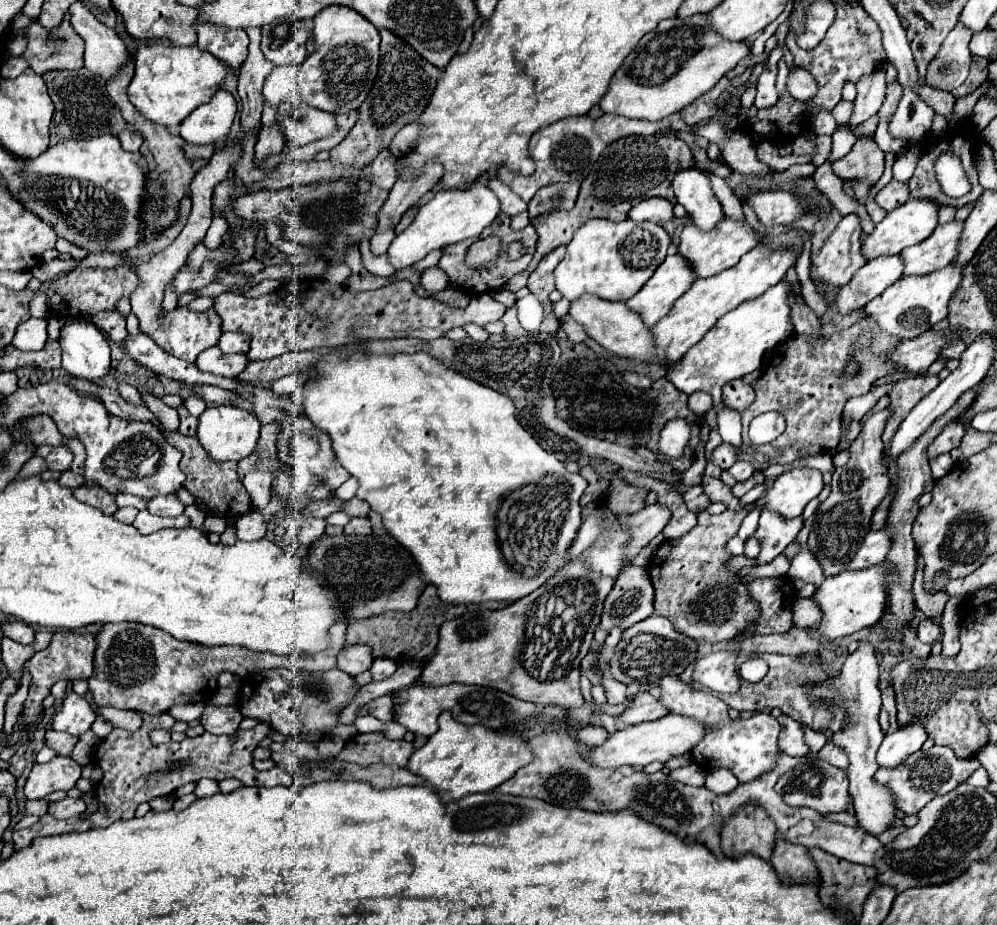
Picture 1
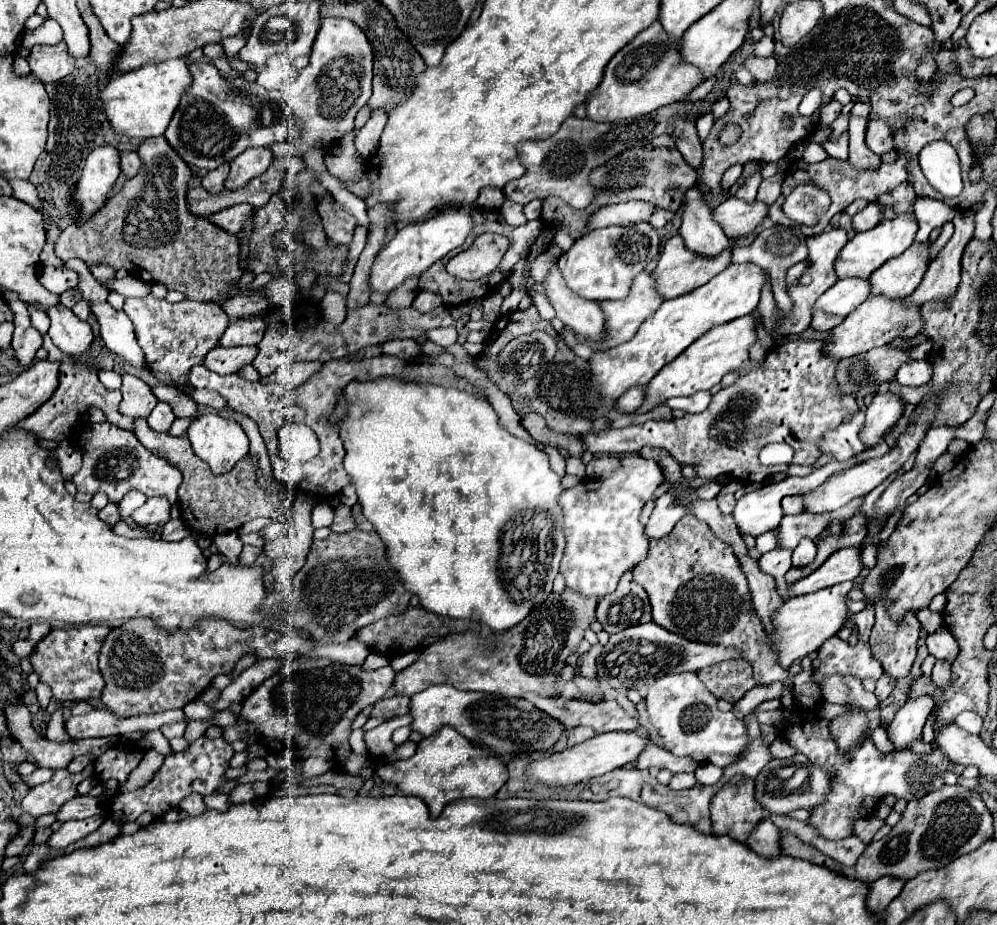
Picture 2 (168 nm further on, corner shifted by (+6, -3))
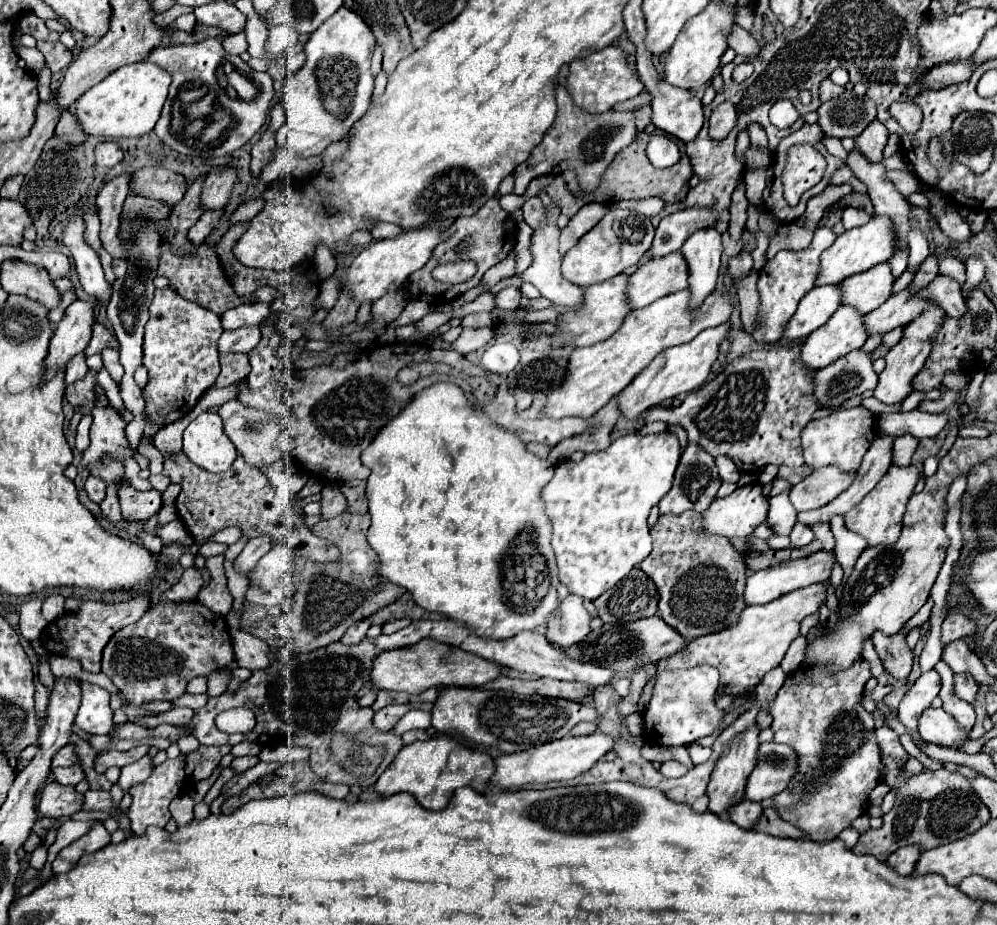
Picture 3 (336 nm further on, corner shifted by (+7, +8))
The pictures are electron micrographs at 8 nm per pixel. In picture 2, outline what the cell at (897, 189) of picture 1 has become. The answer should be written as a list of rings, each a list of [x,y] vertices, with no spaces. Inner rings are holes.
[[[869,203],[861,213],[857,213],[857,215],[851,219],[851,225],[853,225],[855,231],[873,229],[875,225],[879,225],[881,213],[883,213],[883,207],[881,207],[879,203]]]

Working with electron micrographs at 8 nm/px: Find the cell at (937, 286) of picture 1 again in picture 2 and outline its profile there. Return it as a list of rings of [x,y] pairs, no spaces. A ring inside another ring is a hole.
[[[867,299],[855,311],[851,311],[851,315],[847,315],[847,319],[839,327],[835,327],[835,331],[829,333],[823,351],[833,361],[841,361],[861,355],[863,351],[869,351],[873,347],[883,347],[895,337],[911,339],[921,331],[921,327],[923,321],[919,315],[919,307],[903,307],[903,301],[887,303],[887,299]]]

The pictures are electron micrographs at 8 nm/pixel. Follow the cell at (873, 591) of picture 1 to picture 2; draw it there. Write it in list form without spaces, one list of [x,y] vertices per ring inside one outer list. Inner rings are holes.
[[[839,583],[835,587],[821,589],[817,593],[809,595],[799,595],[793,599],[787,599],[773,615],[771,615],[771,625],[775,627],[773,633],[767,633],[765,643],[777,653],[779,665],[783,669],[789,669],[795,659],[807,657],[805,653],[813,653],[821,647],[823,641],[833,637],[849,619],[847,611],[847,595],[851,591],[853,583]]]

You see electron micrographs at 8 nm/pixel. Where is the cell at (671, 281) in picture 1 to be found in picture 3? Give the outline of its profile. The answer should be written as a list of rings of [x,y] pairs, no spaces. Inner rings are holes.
[[[618,274],[614,276],[614,280],[606,280],[602,284],[594,284],[590,288],[584,290],[584,306],[578,312],[566,312],[560,314],[560,334],[554,336],[552,344],[554,346],[564,346],[564,344],[574,344],[574,346],[592,346],[596,342],[608,340],[616,328],[622,326],[626,314],[630,312],[630,304],[628,304],[628,296],[626,296],[626,288],[628,288],[628,276],[626,274]]]

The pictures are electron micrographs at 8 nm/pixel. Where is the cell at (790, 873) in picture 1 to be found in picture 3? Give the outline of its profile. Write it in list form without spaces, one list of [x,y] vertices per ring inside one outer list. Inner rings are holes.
[[[742,800],[740,804],[730,808],[728,820],[732,820],[734,824],[738,824],[744,830],[754,830],[754,824],[758,824],[762,812],[764,812],[762,804],[750,802],[750,800]]]

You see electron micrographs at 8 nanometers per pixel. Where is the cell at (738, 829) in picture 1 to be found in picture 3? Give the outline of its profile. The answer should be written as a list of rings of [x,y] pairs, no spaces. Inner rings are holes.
[[[758,726],[748,728],[746,732],[742,732],[742,736],[738,736],[738,740],[734,738],[726,756],[722,756],[716,762],[716,768],[710,776],[710,784],[708,784],[708,798],[710,798],[710,806],[708,810],[718,814],[718,816],[726,816],[728,810],[732,808],[732,804],[738,804],[744,800],[744,788],[746,788],[746,780],[756,764],[756,752],[758,752]]]

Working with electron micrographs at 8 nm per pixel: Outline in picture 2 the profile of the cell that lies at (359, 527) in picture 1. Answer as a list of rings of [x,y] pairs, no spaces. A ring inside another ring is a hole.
[[[339,503],[335,507],[335,521],[333,521],[333,525],[329,529],[335,531],[335,533],[343,533],[343,531],[349,531],[349,529],[355,529],[355,519],[351,515],[351,509],[345,507],[343,503]]]

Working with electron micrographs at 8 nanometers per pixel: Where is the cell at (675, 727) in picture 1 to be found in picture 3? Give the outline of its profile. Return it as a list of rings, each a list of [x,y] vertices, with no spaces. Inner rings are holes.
[[[596,730],[594,734],[588,734],[588,736],[568,736],[568,738],[552,740],[542,746],[524,750],[524,752],[506,754],[506,756],[500,756],[494,760],[496,772],[490,782],[508,790],[512,786],[522,786],[522,784],[530,784],[530,782],[570,780],[570,778],[576,778],[576,776],[588,772],[598,760],[602,760],[614,748],[614,742],[616,742],[614,736]]]

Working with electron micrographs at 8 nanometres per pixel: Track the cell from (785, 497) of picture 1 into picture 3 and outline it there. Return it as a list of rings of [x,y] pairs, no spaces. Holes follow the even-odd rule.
[[[752,482],[748,486],[736,488],[726,498],[716,498],[704,512],[704,532],[716,536],[750,536],[756,526],[760,526],[768,516],[768,496],[762,494],[762,482]]]

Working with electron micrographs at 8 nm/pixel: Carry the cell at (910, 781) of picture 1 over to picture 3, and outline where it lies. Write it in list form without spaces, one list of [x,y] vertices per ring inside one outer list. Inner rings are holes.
[[[856,660],[844,672],[826,672],[826,668],[802,668],[788,674],[778,690],[778,696],[768,706],[774,718],[774,742],[792,746],[798,752],[798,774],[790,780],[788,788],[774,796],[778,814],[798,826],[812,840],[834,840],[844,828],[868,810],[868,796],[882,776],[880,748],[874,736],[874,718],[860,706],[864,684],[872,676],[868,660]]]

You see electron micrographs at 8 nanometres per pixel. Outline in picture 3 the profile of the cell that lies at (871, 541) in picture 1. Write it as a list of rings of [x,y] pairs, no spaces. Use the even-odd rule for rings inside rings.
[[[820,550],[820,552],[814,552],[814,554],[800,558],[800,560],[788,560],[784,564],[776,564],[776,566],[770,566],[766,570],[752,572],[748,576],[746,590],[744,590],[746,604],[750,604],[750,606],[752,604],[766,604],[766,602],[772,602],[774,598],[788,594],[792,590],[798,590],[798,588],[804,588],[804,586],[810,586],[810,584],[816,584],[816,582],[826,582],[830,578],[834,562],[836,562],[834,552]]]

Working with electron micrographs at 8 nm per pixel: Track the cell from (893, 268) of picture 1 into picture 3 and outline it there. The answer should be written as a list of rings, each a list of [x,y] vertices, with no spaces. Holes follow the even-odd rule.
[[[826,284],[814,286],[806,296],[800,300],[796,314],[790,318],[784,338],[786,340],[802,340],[812,334],[816,328],[826,324],[830,316],[838,310],[842,300],[840,284]]]

